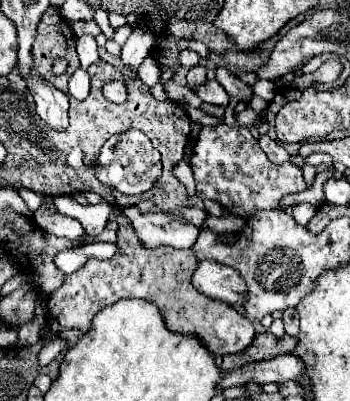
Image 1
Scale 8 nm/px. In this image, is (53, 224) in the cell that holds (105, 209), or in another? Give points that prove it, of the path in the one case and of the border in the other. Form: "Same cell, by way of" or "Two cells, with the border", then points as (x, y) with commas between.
Two cells, with the border (57, 212), (67, 215), (69, 218), (77, 219), (82, 224), (82, 227), (84, 227), (85, 236)

